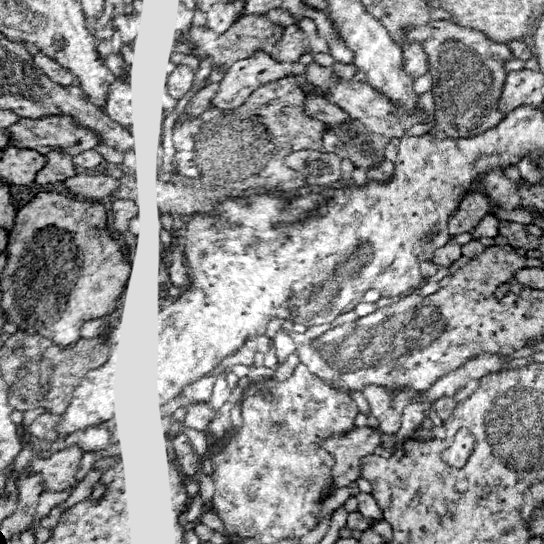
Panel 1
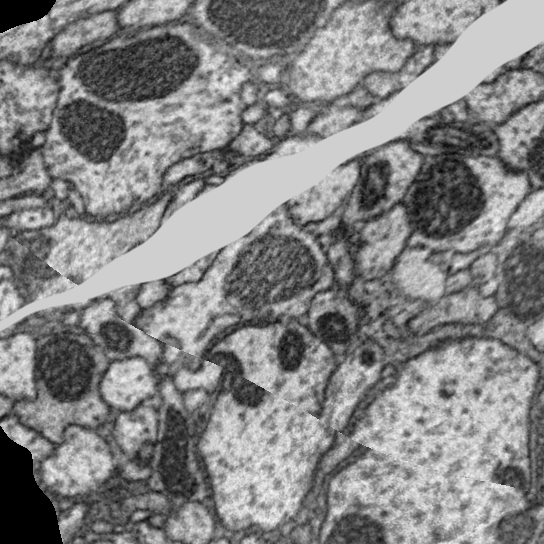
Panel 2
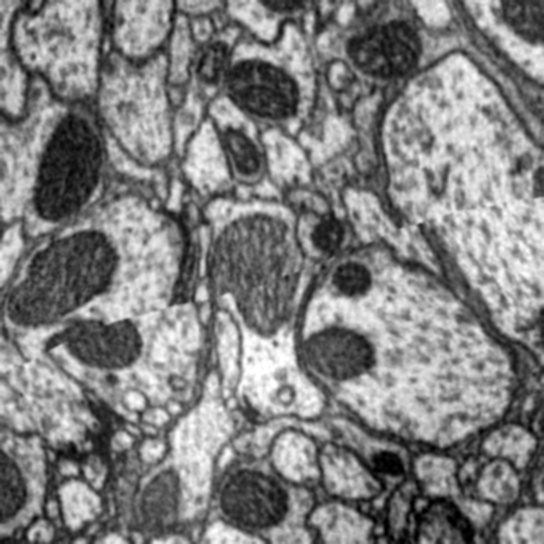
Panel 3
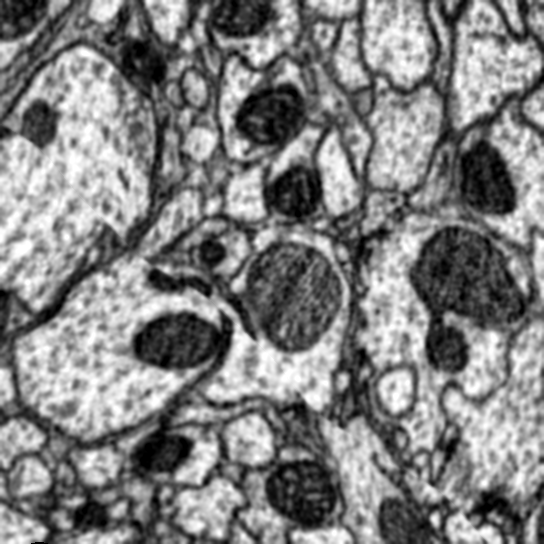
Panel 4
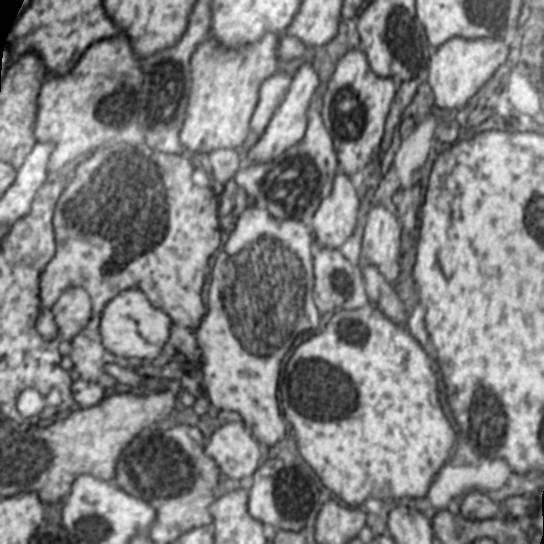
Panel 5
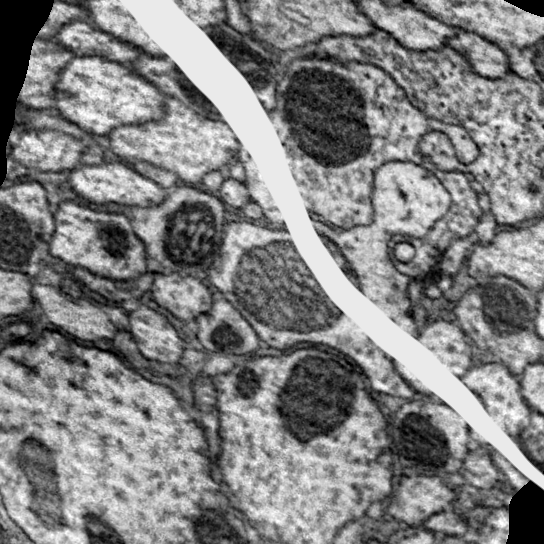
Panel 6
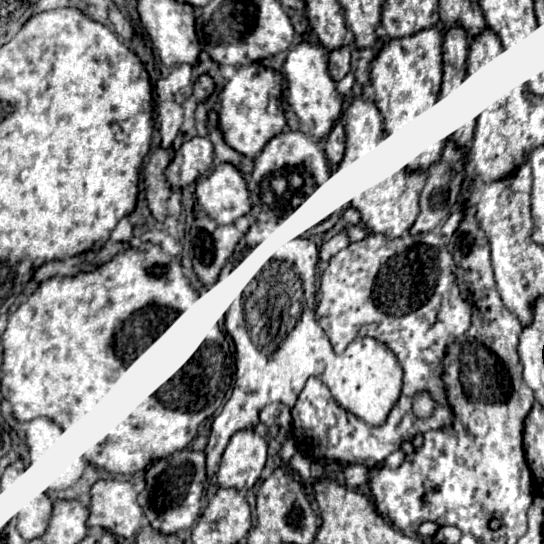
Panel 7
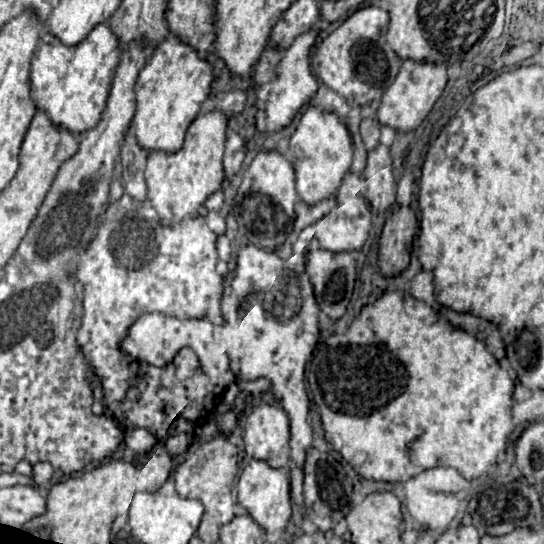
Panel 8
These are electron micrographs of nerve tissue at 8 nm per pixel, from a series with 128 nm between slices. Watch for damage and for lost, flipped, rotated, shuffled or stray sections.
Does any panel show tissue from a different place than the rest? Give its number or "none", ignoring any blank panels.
1

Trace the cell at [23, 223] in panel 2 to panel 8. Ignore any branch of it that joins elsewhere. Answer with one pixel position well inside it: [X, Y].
[139, 440]

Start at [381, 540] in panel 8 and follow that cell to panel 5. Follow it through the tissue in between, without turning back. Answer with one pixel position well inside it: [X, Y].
[337, 523]

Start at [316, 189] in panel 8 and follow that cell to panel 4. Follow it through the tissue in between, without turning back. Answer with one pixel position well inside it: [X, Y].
[258, 109]

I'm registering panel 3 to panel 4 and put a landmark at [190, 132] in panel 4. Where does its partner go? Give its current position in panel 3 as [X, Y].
[343, 117]

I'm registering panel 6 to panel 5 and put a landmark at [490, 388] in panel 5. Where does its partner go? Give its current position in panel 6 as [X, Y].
[199, 517]

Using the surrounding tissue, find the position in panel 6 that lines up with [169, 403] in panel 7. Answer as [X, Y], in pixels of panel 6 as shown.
[336, 429]

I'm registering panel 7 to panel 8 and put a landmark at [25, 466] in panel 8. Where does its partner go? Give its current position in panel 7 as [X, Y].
[453, 537]

